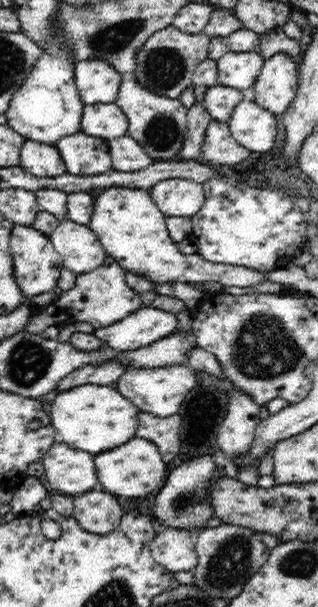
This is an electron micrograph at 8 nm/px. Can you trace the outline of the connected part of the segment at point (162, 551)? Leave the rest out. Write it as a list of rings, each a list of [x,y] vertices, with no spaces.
[[[169,527],[164,532],[156,533],[151,542],[151,555],[154,560],[170,572],[190,572],[198,564],[195,540],[190,530]]]

